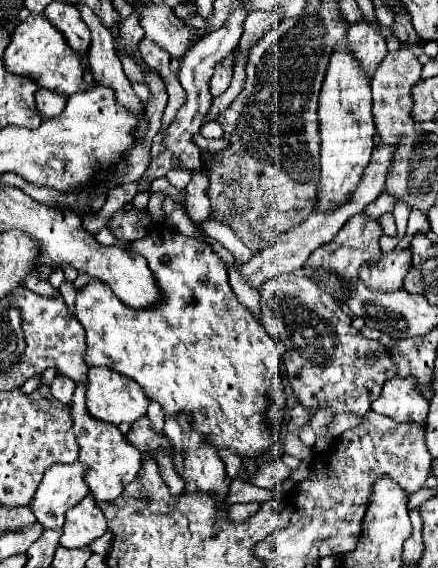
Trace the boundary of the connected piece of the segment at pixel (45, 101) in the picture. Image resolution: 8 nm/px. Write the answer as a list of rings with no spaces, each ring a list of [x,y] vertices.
[[[37,89],[35,103],[37,103],[37,109],[39,109],[39,113],[43,117],[55,117],[55,115],[59,115],[63,111],[65,97],[59,95],[59,93],[47,91],[47,89]]]

